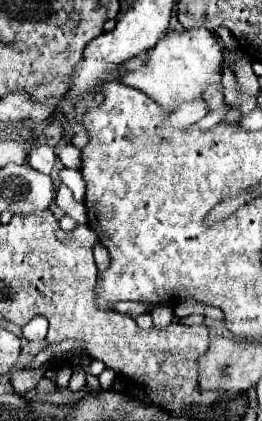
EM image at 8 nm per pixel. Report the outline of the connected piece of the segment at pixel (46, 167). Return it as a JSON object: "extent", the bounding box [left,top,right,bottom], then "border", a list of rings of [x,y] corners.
{"extent":[27,146,55,174],"border":[[[37,146],[29,158],[27,158],[29,166],[33,166],[35,170],[43,172],[43,174],[51,174],[53,164],[55,164],[55,152],[51,146]]]}

